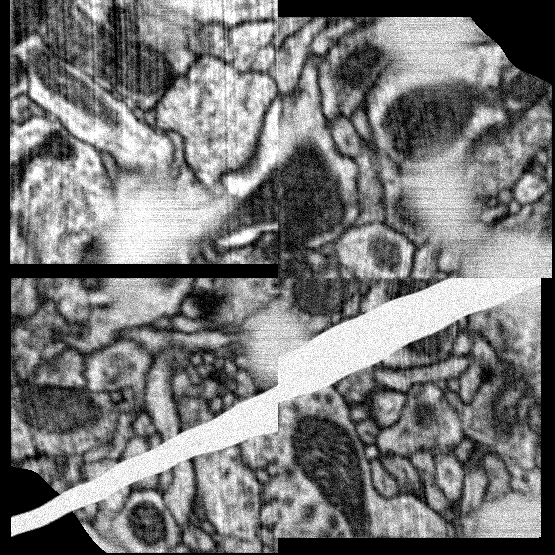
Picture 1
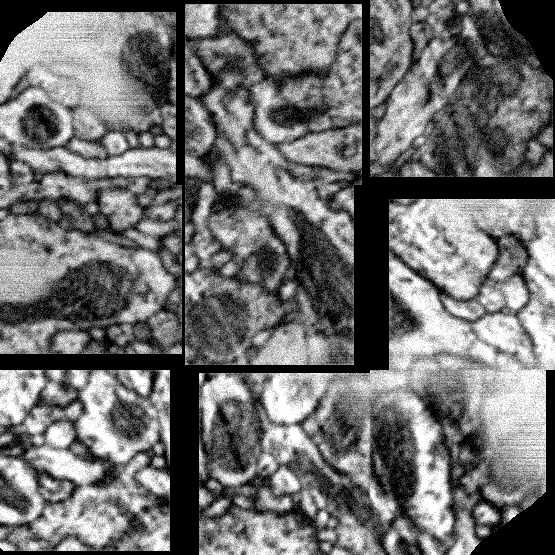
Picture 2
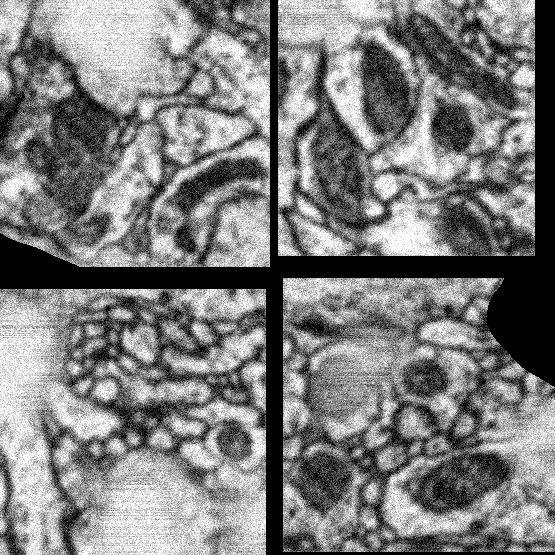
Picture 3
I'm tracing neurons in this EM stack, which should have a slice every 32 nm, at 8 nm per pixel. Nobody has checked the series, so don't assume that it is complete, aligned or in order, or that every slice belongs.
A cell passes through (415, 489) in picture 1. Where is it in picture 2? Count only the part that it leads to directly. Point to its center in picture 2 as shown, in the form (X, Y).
(77, 375)

